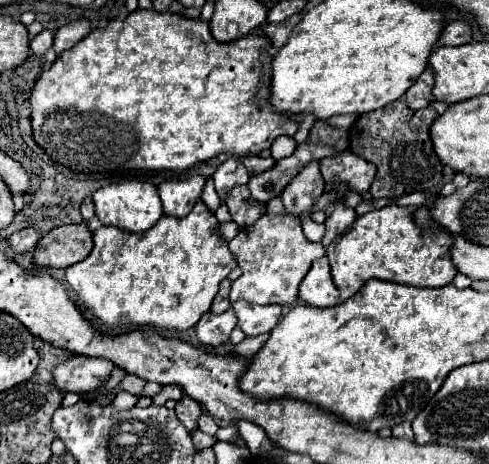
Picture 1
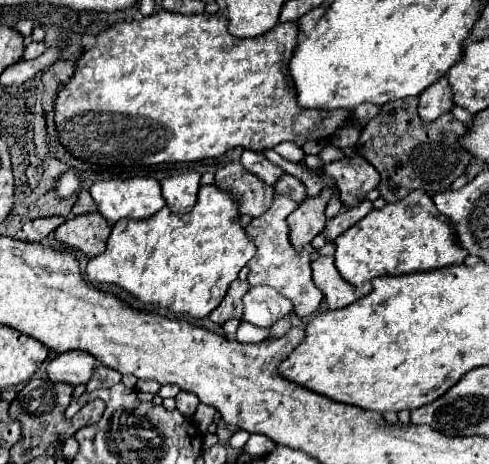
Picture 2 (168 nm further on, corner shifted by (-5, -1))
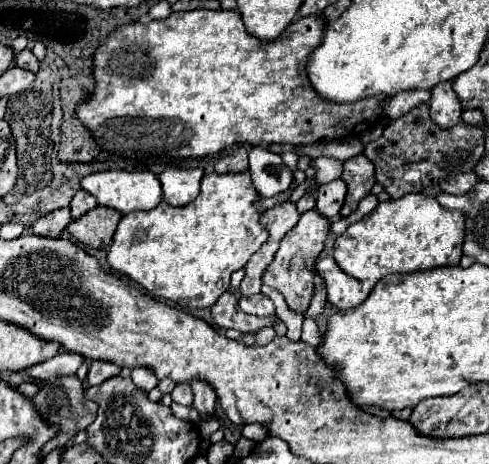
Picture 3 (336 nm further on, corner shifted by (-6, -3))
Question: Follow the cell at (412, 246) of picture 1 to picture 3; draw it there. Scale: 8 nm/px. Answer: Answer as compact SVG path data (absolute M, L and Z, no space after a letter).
M423 193L405 195L379 203L367 217L351 225L335 239L335 259L319 259L317 271L327 285L327 295L339 293L339 307L357 307L385 275L413 273L445 265L457 265L461 259L461 243L465 231L465 217L459 211L445 209L437 199Z

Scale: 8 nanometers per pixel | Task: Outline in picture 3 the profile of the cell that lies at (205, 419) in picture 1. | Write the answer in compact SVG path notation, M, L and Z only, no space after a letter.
M191 381L191 387L193 387L193 393L195 393L193 407L195 407L201 415L213 415L213 411L215 411L215 401L217 401L215 391L213 391L207 383L203 383L203 381Z

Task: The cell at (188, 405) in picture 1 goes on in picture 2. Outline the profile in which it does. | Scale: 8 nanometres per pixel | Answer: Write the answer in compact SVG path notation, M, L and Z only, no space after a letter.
M180 391L178 395L176 395L176 409L184 415L184 417L192 417L192 413L196 411L196 407L198 407L198 397L196 395L192 395L192 393L188 393L188 391Z

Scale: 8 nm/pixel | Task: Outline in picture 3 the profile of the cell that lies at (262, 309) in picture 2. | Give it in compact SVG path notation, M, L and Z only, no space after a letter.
M257 293L257 295L251 295L251 297L241 297L239 299L239 307L241 307L241 311L257 315L257 317L275 315L273 301L267 295L263 295L263 293Z

